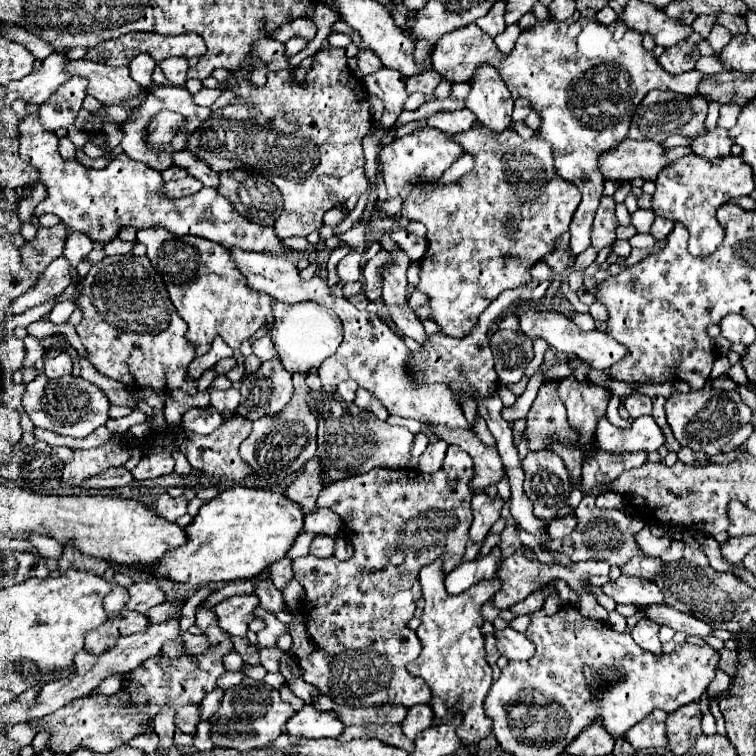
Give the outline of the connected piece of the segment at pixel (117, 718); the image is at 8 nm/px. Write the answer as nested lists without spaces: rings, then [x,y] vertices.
[[[198,606],[198,620],[196,624],[202,628],[202,632],[208,636],[214,650],[208,654],[198,656],[178,656],[178,658],[166,658],[166,656],[154,656],[148,658],[142,666],[132,670],[132,678],[124,684],[124,688],[112,696],[94,694],[86,698],[78,698],[66,706],[62,706],[58,712],[44,716],[42,720],[32,720],[38,730],[52,732],[50,746],[54,752],[70,754],[78,748],[90,748],[96,752],[112,752],[114,748],[126,744],[134,736],[142,734],[142,726],[150,726],[152,716],[158,712],[162,704],[170,704],[174,708],[186,706],[186,704],[200,704],[208,692],[214,690],[216,680],[226,672],[222,658],[232,650],[232,640],[228,632],[222,632],[218,628],[218,620],[214,620],[214,608]]]

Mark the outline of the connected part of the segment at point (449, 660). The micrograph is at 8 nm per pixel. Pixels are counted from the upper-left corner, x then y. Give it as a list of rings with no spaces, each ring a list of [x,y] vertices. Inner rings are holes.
[[[434,560],[432,564],[424,566],[420,570],[420,584],[422,584],[422,596],[426,600],[424,612],[422,612],[422,624],[416,630],[416,636],[422,642],[420,656],[408,664],[410,674],[420,676],[426,680],[426,684],[432,688],[432,710],[434,710],[434,724],[438,724],[446,712],[452,706],[458,706],[464,712],[464,720],[458,726],[458,736],[462,736],[466,748],[470,752],[476,752],[478,742],[492,732],[490,718],[484,712],[486,694],[492,686],[492,668],[484,660],[484,634],[482,624],[484,618],[480,614],[480,608],[484,602],[492,600],[492,596],[500,588],[500,580],[482,580],[480,584],[470,586],[466,592],[458,596],[450,596],[444,588],[446,572],[442,572],[442,560]]]

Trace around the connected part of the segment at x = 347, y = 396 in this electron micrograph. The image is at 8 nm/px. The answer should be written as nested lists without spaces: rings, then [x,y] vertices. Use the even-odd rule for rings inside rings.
[[[346,380],[346,382],[338,384],[338,394],[340,394],[346,402],[352,402],[352,400],[354,400],[354,394],[356,394],[356,388],[358,388],[358,384],[354,384],[354,380]]]

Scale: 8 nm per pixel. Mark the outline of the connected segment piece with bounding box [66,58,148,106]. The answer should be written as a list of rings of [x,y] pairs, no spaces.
[[[88,58],[72,60],[66,70],[72,76],[88,78],[88,94],[98,98],[102,104],[122,106],[134,96],[148,94],[140,84],[134,84],[128,68],[114,68],[108,64],[98,64]]]

